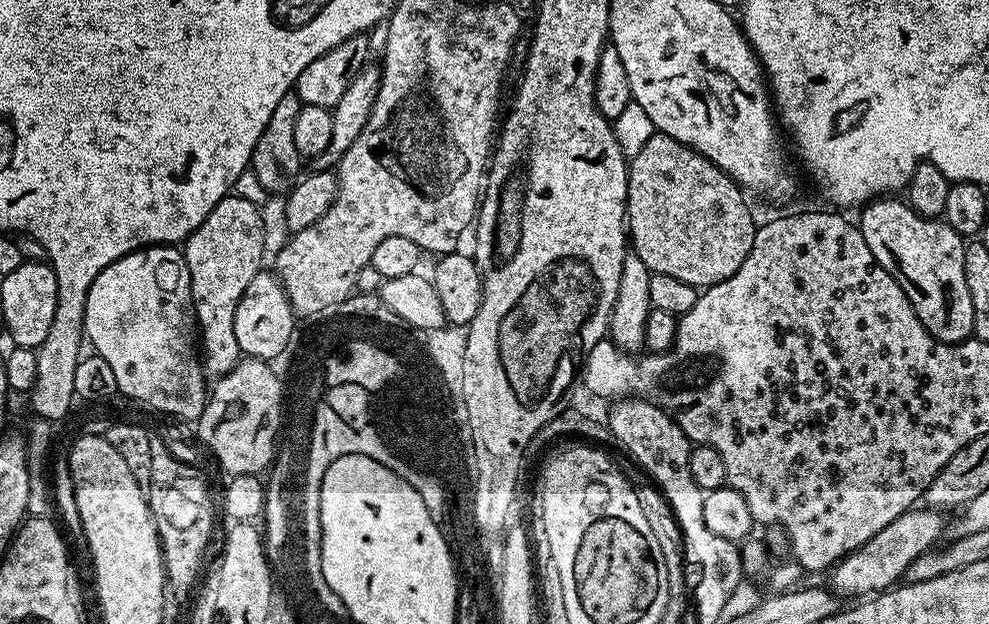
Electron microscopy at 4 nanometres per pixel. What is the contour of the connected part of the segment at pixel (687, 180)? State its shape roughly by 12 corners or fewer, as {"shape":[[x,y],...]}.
{"shape":[[657,132],[628,166],[651,273],[733,276],[758,220],[717,164]]}

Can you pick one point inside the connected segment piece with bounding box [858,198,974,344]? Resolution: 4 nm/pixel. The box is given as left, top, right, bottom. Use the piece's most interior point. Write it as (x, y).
(926, 256)

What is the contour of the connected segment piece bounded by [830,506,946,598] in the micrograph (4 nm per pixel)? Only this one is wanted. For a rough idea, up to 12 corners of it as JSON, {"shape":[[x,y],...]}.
{"shape":[[917,506],[834,565],[831,591],[868,598],[893,587],[946,528]]}

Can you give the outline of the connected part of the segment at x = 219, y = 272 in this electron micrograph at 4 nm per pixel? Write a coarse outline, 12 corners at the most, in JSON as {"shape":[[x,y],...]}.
{"shape":[[223,196],[183,241],[209,377],[242,358],[234,310],[265,267],[264,216]]}

